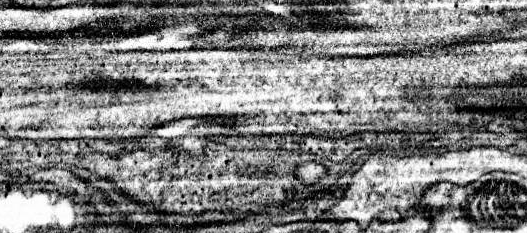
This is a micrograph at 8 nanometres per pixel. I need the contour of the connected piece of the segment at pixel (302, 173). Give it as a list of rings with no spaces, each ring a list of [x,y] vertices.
[[[304,162],[304,164],[298,164],[296,170],[294,170],[296,178],[302,180],[302,184],[310,186],[310,184],[316,184],[322,176],[328,174],[328,168],[318,164],[318,162]]]

